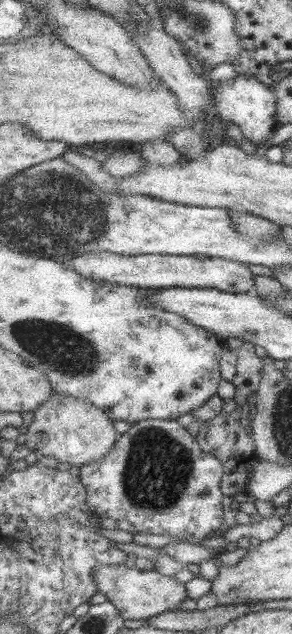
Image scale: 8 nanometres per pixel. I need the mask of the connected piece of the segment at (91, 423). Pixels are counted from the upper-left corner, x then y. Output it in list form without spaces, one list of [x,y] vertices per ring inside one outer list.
[[[53,392],[52,397],[34,410],[25,445],[38,456],[53,456],[59,462],[82,467],[88,462],[105,458],[114,449],[120,436],[113,421],[92,402]]]

